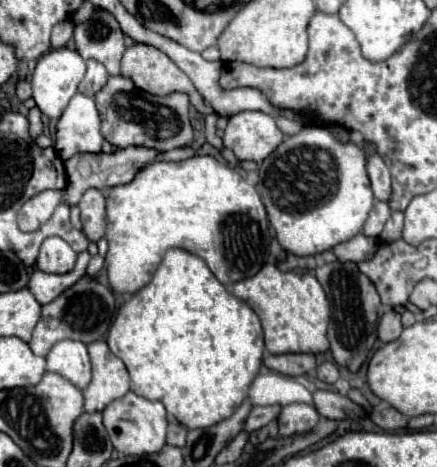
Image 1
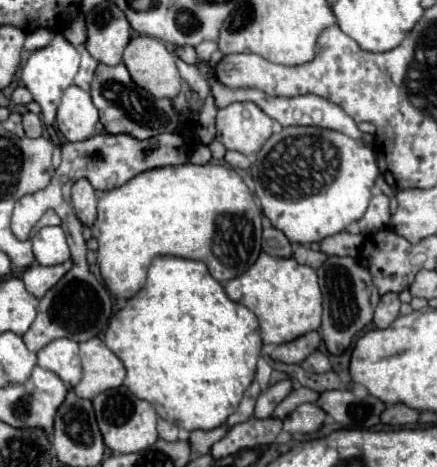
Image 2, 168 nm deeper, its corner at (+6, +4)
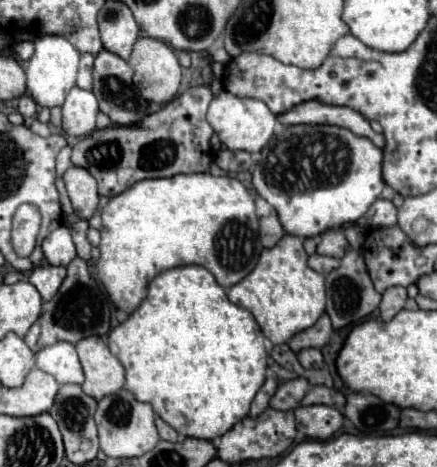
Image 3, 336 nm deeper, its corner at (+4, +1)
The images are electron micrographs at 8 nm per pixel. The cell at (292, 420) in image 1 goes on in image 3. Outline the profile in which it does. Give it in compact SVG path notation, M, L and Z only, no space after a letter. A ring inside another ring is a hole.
M298 406L294 414L296 414L296 428L308 438L316 440L330 438L344 422L342 412L330 406Z

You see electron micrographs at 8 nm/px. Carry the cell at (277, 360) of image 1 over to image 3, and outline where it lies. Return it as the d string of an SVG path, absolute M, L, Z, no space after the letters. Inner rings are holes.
M326 314L310 328L310 330L302 330L302 334L296 334L288 346L292 352L300 352L300 350L306 350L306 348L322 348L328 338L332 334L332 324L330 324L330 318L326 318Z

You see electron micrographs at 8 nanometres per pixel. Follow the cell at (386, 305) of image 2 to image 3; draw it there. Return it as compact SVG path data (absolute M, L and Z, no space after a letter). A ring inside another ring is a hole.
M394 286L394 288L388 288L384 294L382 294L382 302L380 302L380 318L384 322L392 320L402 308L404 308L404 302L406 302L406 288L404 286Z

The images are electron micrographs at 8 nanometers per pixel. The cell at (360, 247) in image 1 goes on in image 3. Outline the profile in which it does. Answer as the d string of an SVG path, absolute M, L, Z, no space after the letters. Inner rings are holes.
M328 230L326 234L320 236L320 244L318 244L318 254L324 256L334 256L334 258L342 258L348 250L348 240L344 238L344 234L340 230Z

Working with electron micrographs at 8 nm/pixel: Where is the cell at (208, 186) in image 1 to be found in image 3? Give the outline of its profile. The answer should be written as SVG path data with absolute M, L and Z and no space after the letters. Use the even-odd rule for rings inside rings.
M204 172L140 180L126 192L110 198L108 204L96 212L102 214L102 230L99 230L102 232L102 242L97 247L100 250L96 264L98 278L102 280L116 308L128 314L138 308L142 298L146 298L150 280L162 270L198 264L210 270L222 288L230 288L252 272L262 252L254 198L248 194L240 180L230 176L212 176Z

